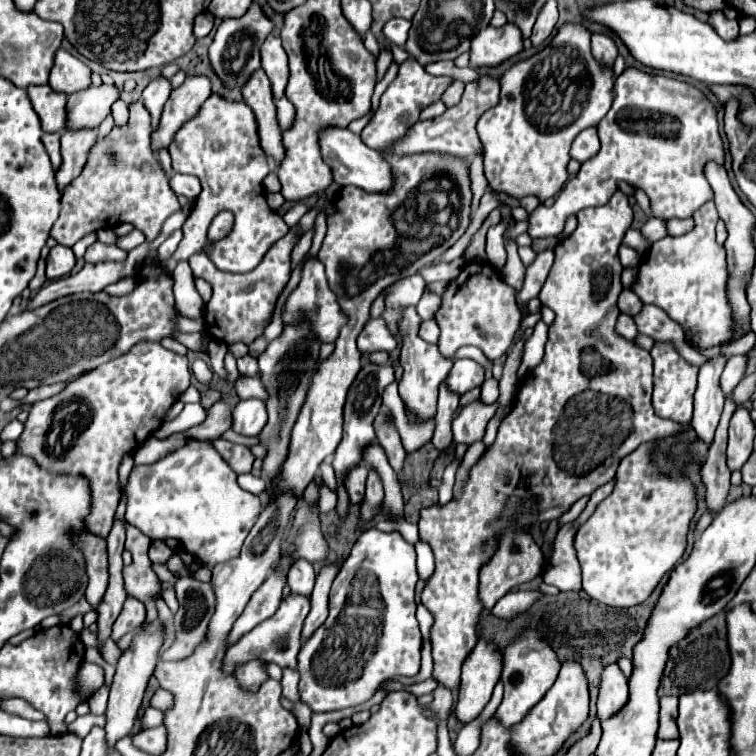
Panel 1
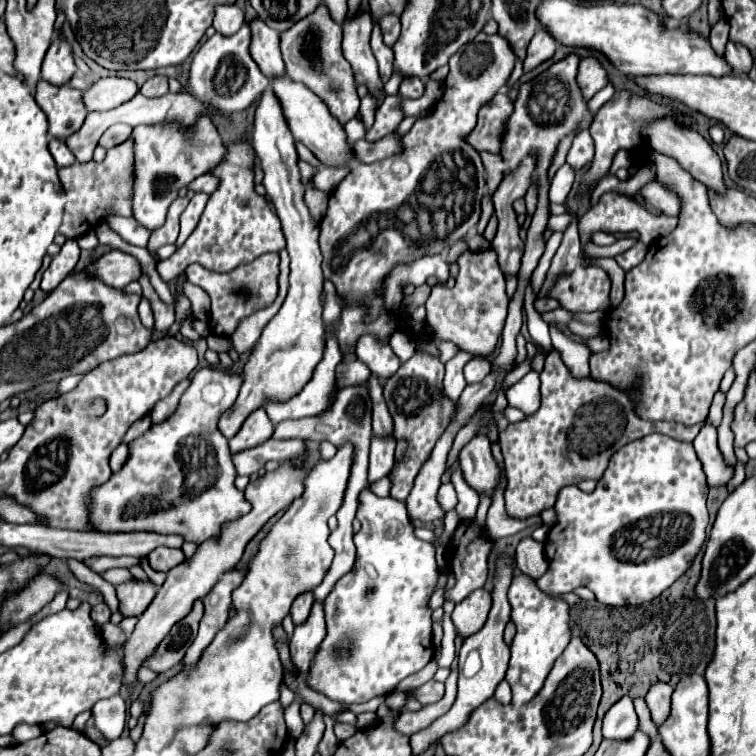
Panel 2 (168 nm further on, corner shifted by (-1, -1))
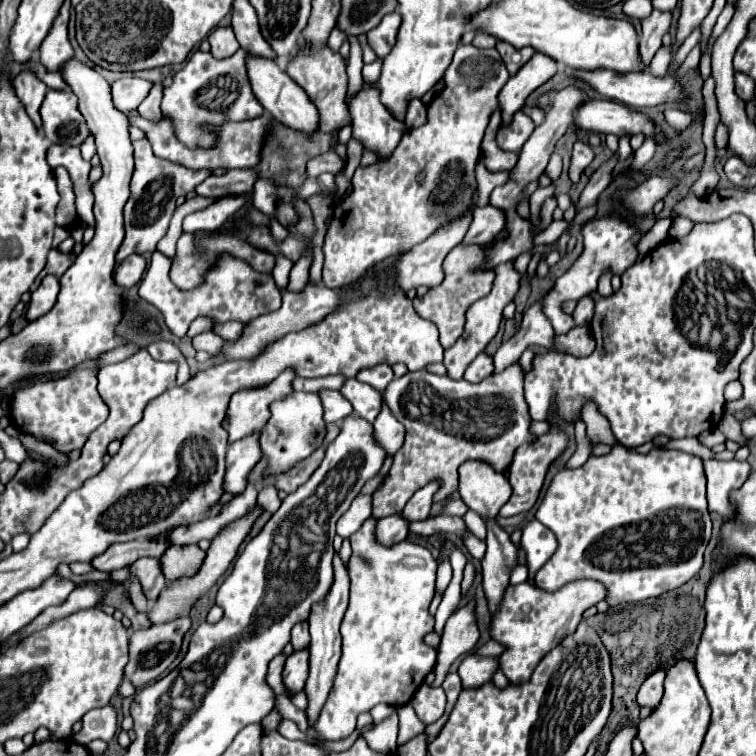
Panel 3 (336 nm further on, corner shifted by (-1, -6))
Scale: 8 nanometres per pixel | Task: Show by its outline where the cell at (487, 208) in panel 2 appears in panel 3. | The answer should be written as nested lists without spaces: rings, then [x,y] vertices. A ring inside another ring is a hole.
[[[478,160],[476,165],[476,179],[478,182],[477,206],[484,207],[489,204],[489,197],[495,187],[505,184],[509,179],[508,172],[492,173]]]

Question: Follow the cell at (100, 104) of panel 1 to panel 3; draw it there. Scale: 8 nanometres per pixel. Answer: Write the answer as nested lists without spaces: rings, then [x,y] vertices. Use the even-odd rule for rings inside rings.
[[[120,78],[110,84],[112,88],[112,100],[114,106],[120,108],[120,112],[130,112],[140,106],[140,102],[146,98],[148,90],[152,88],[152,82],[140,80],[140,78]]]

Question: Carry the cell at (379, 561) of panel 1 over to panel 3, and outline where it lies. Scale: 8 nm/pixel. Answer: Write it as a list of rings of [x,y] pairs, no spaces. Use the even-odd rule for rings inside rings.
[[[370,516],[362,524],[362,528],[350,536],[352,556],[348,560],[348,572],[352,578],[352,588],[350,604],[340,626],[342,658],[338,664],[332,694],[328,696],[328,702],[324,704],[322,714],[314,726],[326,740],[348,738],[356,728],[358,714],[372,710],[380,702],[386,702],[394,708],[410,702],[416,688],[420,688],[428,672],[432,672],[436,666],[436,650],[432,646],[426,646],[424,642],[424,636],[434,628],[434,618],[430,616],[428,608],[434,598],[436,560],[430,550],[412,542],[398,542],[392,546],[380,544],[376,540],[376,522],[378,520]]]

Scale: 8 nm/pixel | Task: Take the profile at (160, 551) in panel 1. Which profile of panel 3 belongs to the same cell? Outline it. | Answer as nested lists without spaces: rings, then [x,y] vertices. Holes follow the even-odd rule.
[[[192,544],[192,546],[180,546],[180,548],[168,548],[160,556],[160,568],[166,580],[176,580],[180,576],[192,576],[200,568],[204,560],[204,552]]]

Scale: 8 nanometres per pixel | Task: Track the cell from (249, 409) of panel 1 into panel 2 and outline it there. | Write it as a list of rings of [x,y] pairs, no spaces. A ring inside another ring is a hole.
[[[258,409],[244,421],[238,435],[230,439],[230,453],[236,455],[240,451],[258,447],[260,443],[268,441],[272,437],[272,433],[274,433],[274,425],[270,423],[266,411]]]

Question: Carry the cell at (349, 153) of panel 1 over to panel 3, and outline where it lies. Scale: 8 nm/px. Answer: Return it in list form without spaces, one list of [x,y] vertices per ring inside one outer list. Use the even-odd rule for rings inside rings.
[[[248,56],[248,76],[250,76],[252,90],[256,92],[256,98],[280,124],[292,128],[294,132],[302,132],[302,134],[318,132],[320,114],[318,114],[316,104],[310,100],[310,96],[284,70],[278,68],[278,64],[274,60]]]

